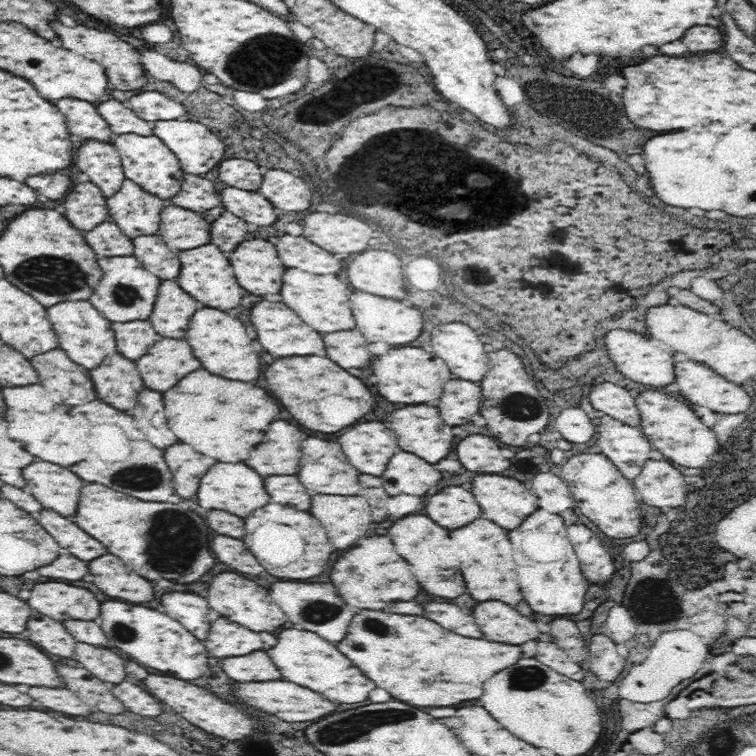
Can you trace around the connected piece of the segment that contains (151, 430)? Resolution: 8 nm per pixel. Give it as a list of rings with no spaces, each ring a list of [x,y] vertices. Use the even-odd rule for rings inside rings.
[[[150,388],[142,390],[138,394],[138,406],[130,414],[134,416],[134,424],[156,448],[178,442],[168,428],[168,420],[164,414],[164,396],[160,392]]]

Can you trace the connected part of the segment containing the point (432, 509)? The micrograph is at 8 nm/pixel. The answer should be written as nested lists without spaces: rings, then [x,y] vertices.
[[[448,486],[442,492],[428,496],[426,504],[426,514],[448,530],[468,526],[472,520],[480,518],[482,512],[476,498],[462,486]]]

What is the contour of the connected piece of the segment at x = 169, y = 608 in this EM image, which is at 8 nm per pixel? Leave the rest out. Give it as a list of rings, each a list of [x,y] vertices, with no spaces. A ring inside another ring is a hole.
[[[168,592],[162,596],[164,612],[178,620],[198,640],[206,640],[212,622],[218,618],[216,610],[208,608],[206,598],[188,592]]]

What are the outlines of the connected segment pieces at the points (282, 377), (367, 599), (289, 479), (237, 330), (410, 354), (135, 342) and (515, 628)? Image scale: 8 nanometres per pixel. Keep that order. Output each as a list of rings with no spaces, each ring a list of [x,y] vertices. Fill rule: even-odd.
[[[322,356],[278,358],[266,368],[264,380],[272,394],[282,402],[282,406],[296,418],[296,422],[300,422],[308,430],[322,434],[352,426],[374,406],[374,398],[360,378],[348,374],[330,358]]]
[[[388,536],[364,538],[358,540],[350,550],[336,550],[330,556],[328,566],[320,574],[320,578],[316,576],[306,580],[306,584],[310,582],[332,582],[338,596],[350,608],[354,608],[356,614],[360,610],[384,610],[384,606],[388,606],[390,602],[414,600],[418,596],[418,582],[410,574],[406,560],[394,552],[394,544]]]
[[[270,476],[264,480],[266,490],[276,504],[288,504],[296,510],[310,510],[310,492],[296,476]]]
[[[208,306],[198,310],[190,320],[186,340],[190,342],[194,356],[202,362],[202,368],[210,374],[240,382],[252,382],[260,376],[260,346],[252,346],[252,338],[248,338],[246,326],[226,312],[212,310]]]
[[[410,346],[388,350],[386,354],[374,358],[370,368],[376,376],[376,388],[380,396],[396,404],[426,404],[438,400],[442,396],[444,382],[452,378],[448,366],[444,362],[438,362],[438,356]]]
[[[134,320],[134,322],[114,322],[118,352],[130,360],[138,360],[160,340],[150,320]]]
[[[504,602],[478,604],[474,608],[474,618],[480,630],[484,632],[484,640],[490,642],[522,646],[528,640],[542,638],[542,632],[538,632],[536,622],[528,620],[526,616],[516,612],[512,606],[506,606]]]

